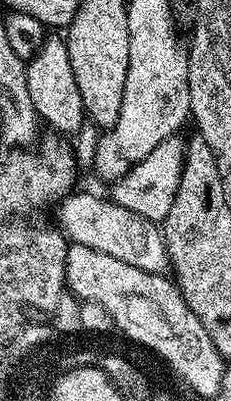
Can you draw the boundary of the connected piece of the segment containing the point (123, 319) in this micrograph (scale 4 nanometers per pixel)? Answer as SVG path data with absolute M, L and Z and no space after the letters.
M67 245L65 289L82 302L104 304L115 327L119 331L122 329L132 341L147 346L155 355L162 351L164 344L160 344L160 334L154 334L154 316L158 316L154 314L154 296L172 296L174 285L166 274L153 274L132 268L132 264L124 264L124 260L116 260L116 256L96 252L87 246Z

